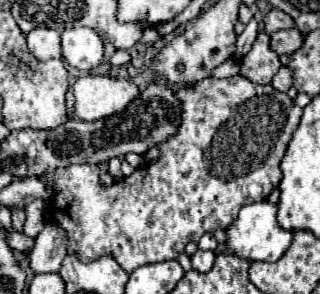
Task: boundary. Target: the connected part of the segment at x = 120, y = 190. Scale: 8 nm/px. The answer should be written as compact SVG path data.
M230 76L230 78L206 78L200 80L196 84L192 84L192 88L188 88L186 84L182 84L174 96L178 96L180 106L182 106L182 114L180 114L180 126L178 132L174 132L174 136L170 136L170 140L164 140L162 144L158 144L160 148L160 158L156 162L148 162L138 166L130 176L114 182L112 186L104 186L98 178L100 170L96 164L70 164L70 168L58 168L56 170L56 186L54 186L54 196L48 204L48 220L56 226L60 226L66 236L68 236L68 254L76 254L80 260L98 260L98 256L114 256L114 260L130 274L134 272L138 266L144 264L152 264L152 262L164 262L164 260L176 260L182 252L184 246L188 242L198 242L202 238L202 234L206 232L216 232L218 228L226 230L230 228L230 224L234 224L234 220L238 218L238 212L242 206L258 202L268 198L268 194L272 192L274 186L280 184L282 180L282 170L280 170L280 162L282 156L286 154L286 148L292 140L294 130L300 124L300 116L302 116L302 108L298 104L294 104L294 100L284 94L278 92L272 84L254 84L252 80L246 80L244 76Z

